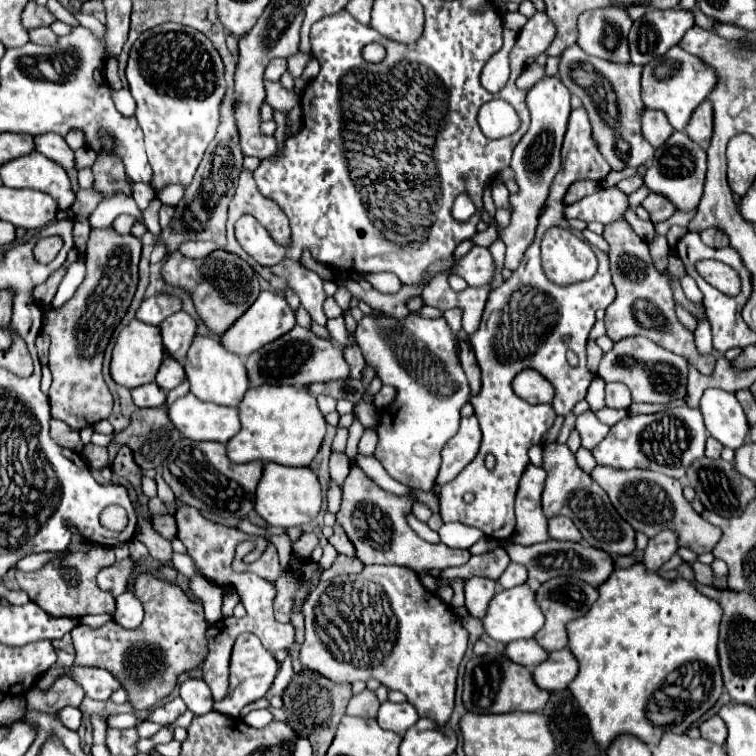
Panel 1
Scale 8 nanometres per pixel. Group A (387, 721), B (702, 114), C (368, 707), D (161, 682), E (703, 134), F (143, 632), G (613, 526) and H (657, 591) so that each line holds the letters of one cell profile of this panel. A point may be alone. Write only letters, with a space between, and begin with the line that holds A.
A
B E
C
D F
G
H

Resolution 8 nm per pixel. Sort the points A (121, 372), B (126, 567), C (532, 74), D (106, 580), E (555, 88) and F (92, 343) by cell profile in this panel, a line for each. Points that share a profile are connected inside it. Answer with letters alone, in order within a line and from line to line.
A
B D
C
E
F

